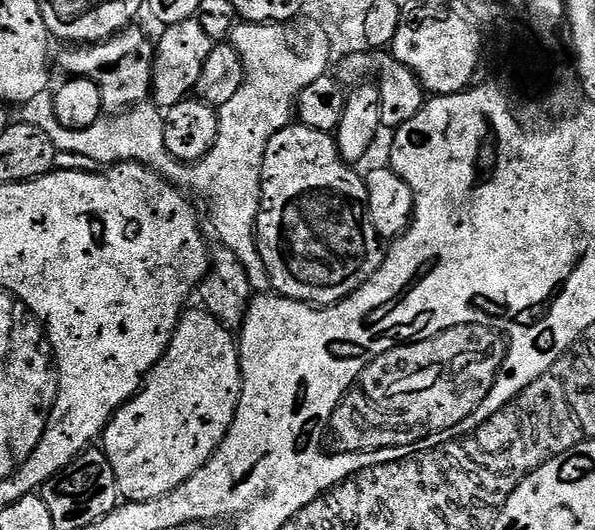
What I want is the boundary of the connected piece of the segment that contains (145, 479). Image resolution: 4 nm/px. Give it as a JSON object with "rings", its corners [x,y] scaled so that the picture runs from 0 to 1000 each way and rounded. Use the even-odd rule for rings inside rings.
{"rings":[[[309,585],[308,592],[301,596],[301,606],[294,611],[294,626],[287,630],[287,642],[281,647],[281,662],[247,702],[240,726],[227,749],[207,768],[198,768],[193,774],[193,781],[180,796],[180,806],[175,808],[170,823],[170,849],[183,870],[190,900],[197,908],[200,932],[217,949],[269,942],[271,936],[282,934],[284,928],[297,923],[311,908],[318,908],[318,900],[324,900],[324,892],[331,892],[331,885],[338,885],[353,870],[355,857],[368,845],[368,836],[382,823],[382,811],[388,808],[388,796],[395,785],[395,766],[402,762],[402,662],[397,634],[383,619],[373,617],[350,587],[321,585]]]}

